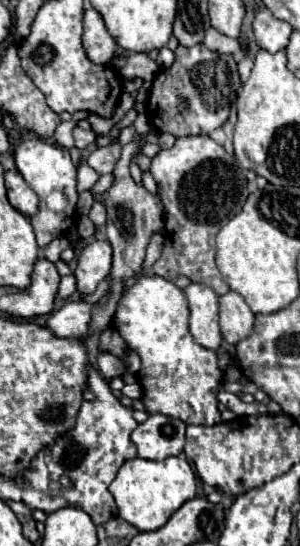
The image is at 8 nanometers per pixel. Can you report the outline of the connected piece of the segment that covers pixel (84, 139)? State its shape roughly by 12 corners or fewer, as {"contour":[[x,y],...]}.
{"contour":[[74,128],[76,148],[86,148],[96,140],[94,132]]}

